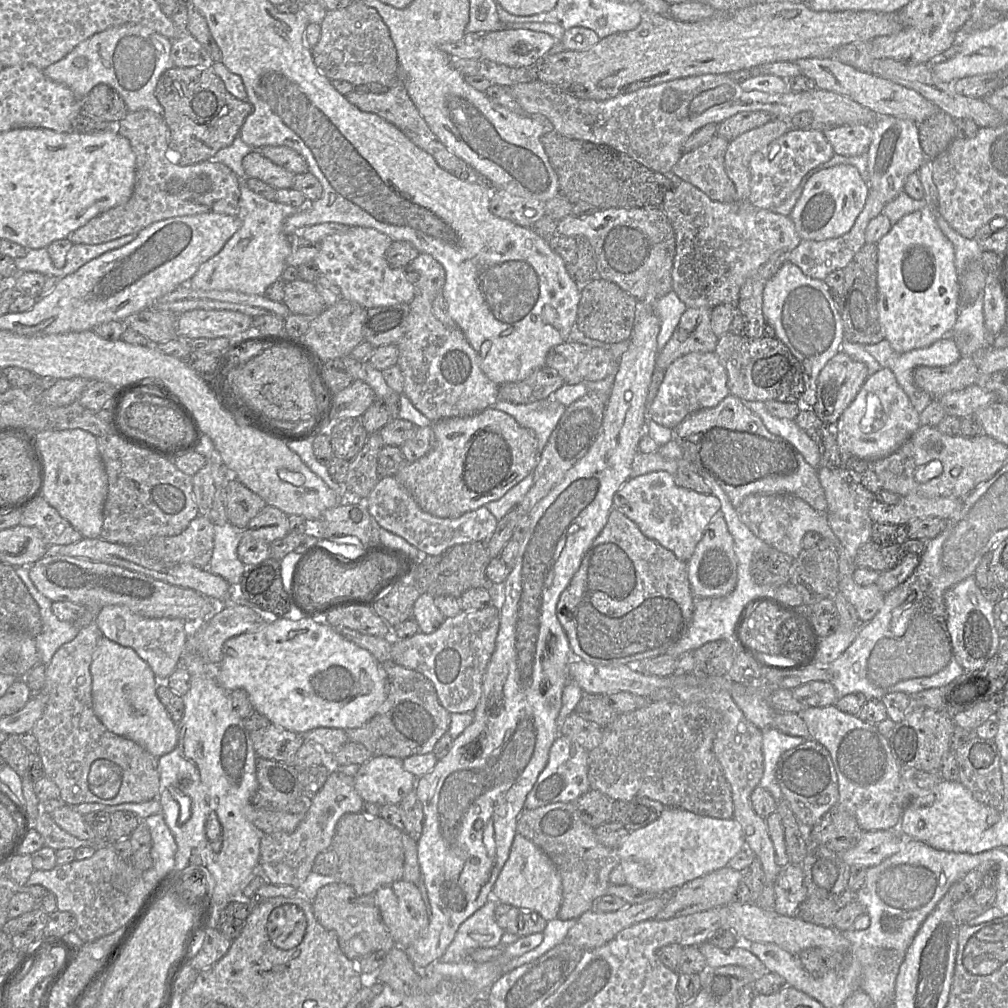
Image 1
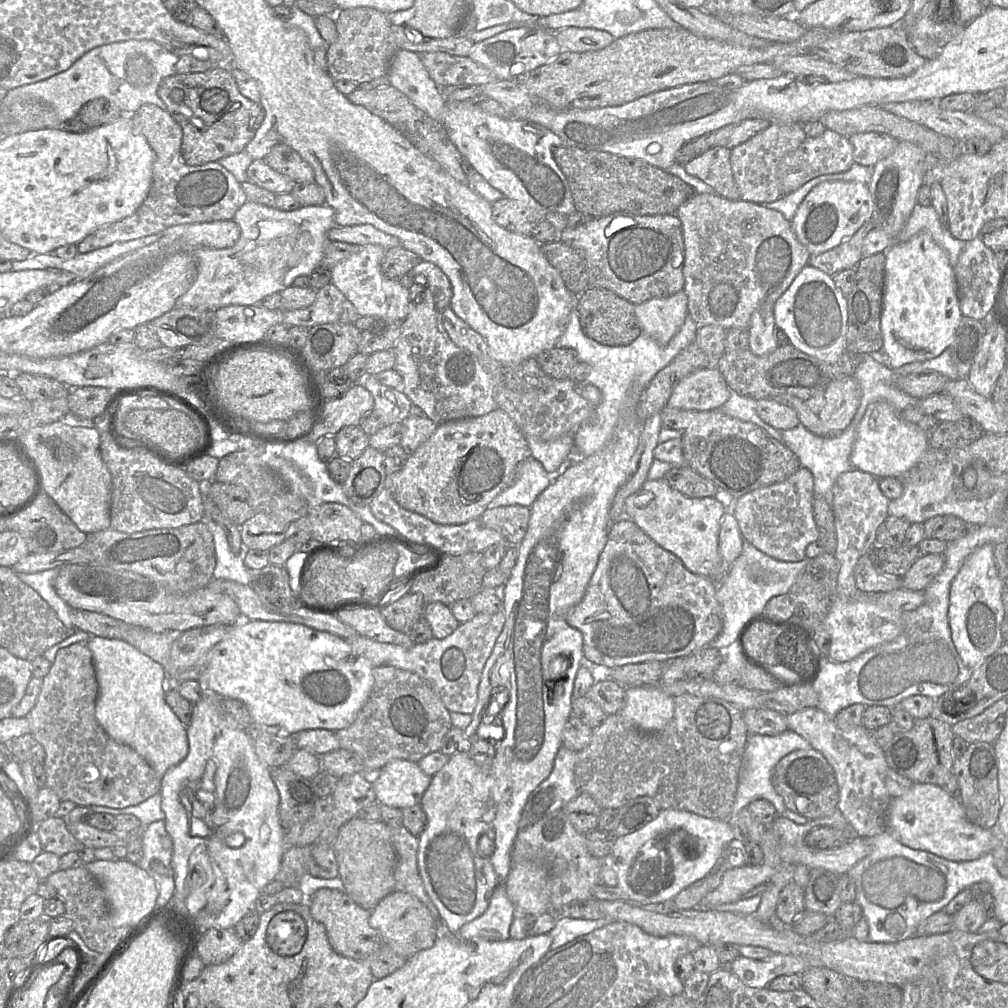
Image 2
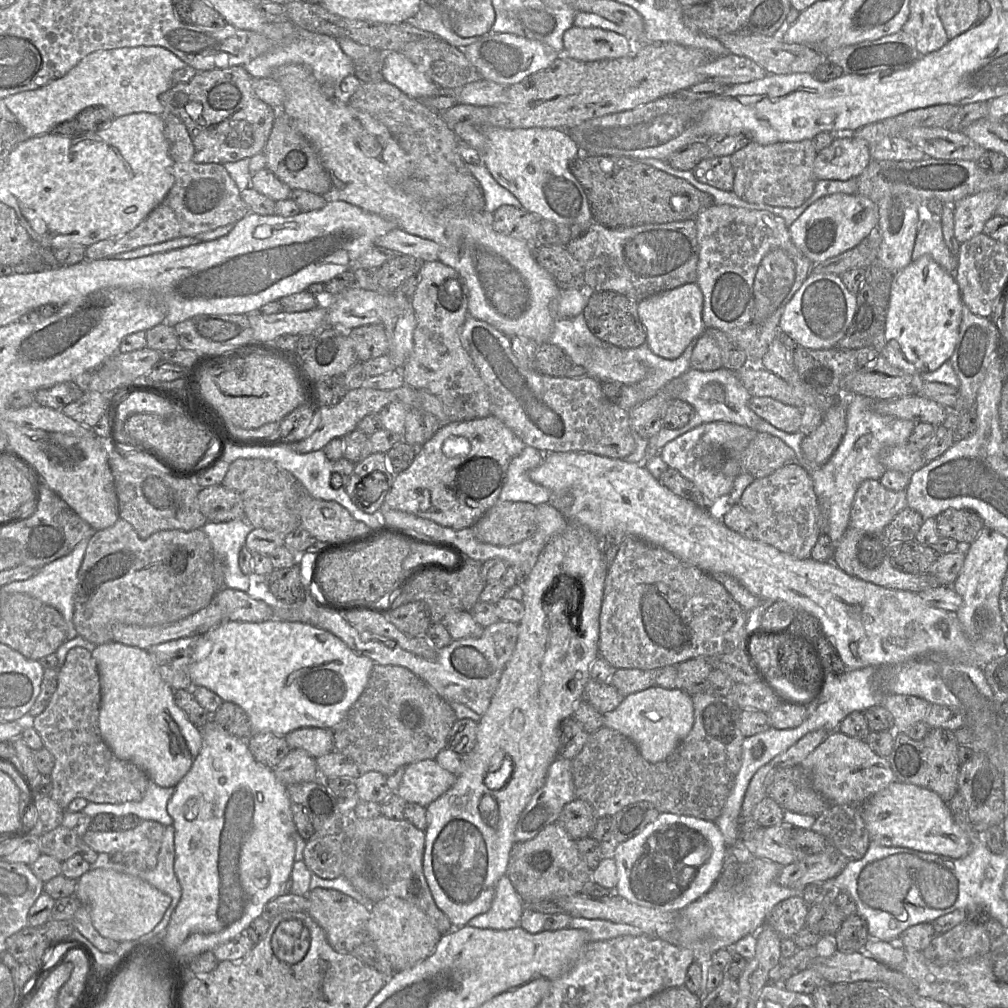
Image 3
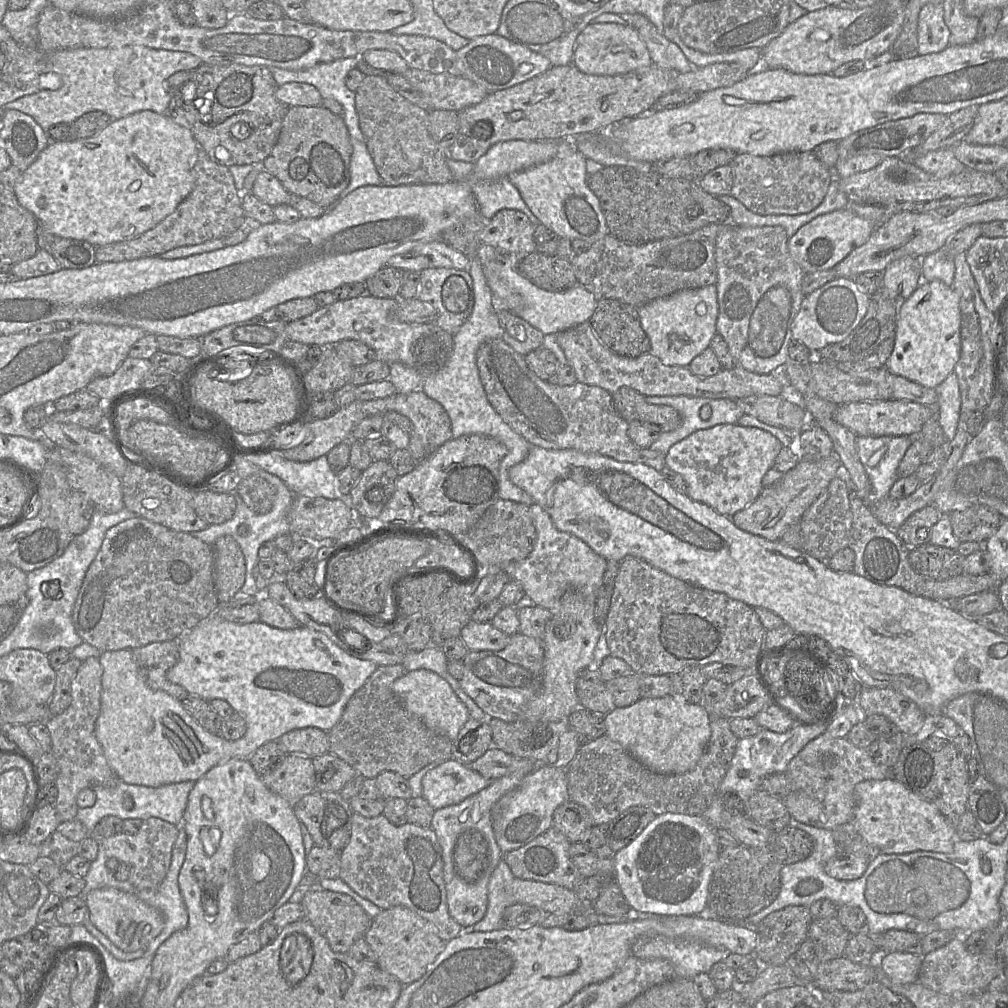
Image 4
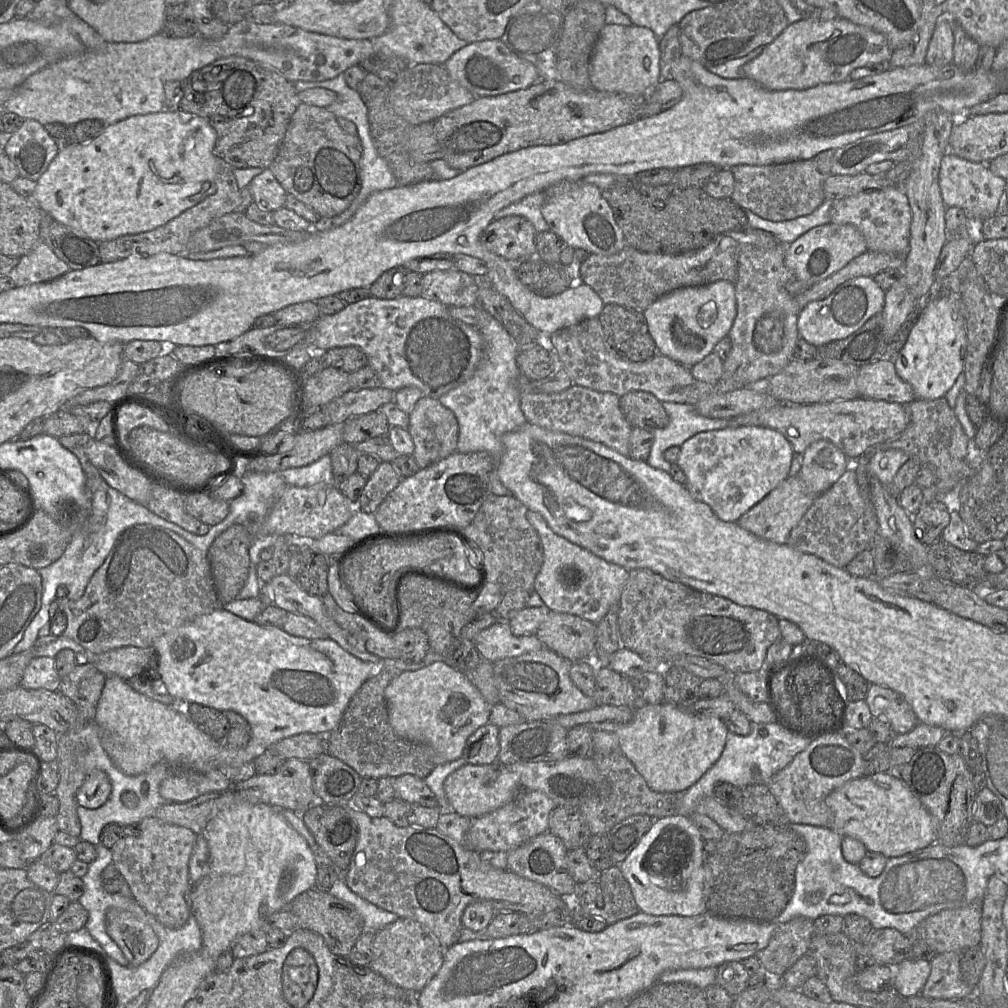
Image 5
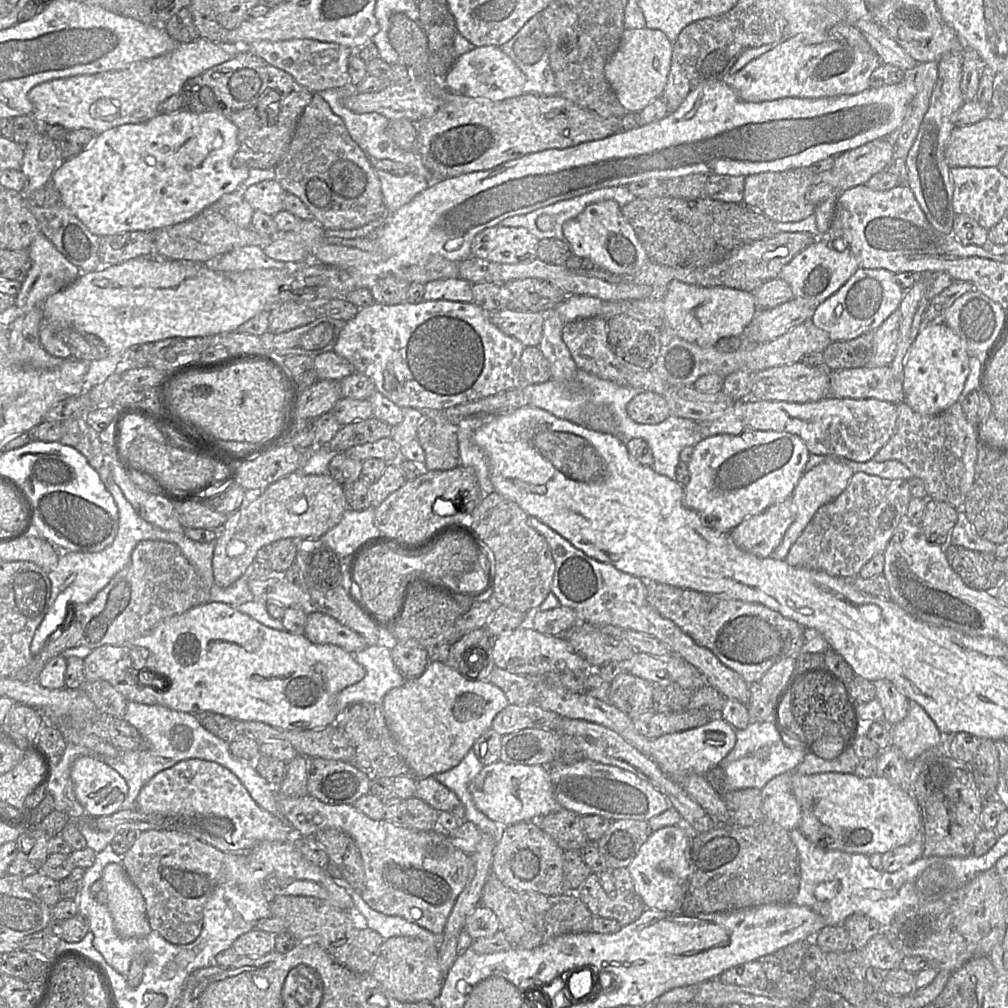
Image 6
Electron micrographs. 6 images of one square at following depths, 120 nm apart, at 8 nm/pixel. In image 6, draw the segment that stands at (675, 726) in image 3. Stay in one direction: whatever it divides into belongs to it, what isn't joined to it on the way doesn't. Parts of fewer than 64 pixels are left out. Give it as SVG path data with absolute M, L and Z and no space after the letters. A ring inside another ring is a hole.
M716 716L702 726L652 739L650 758L663 773L678 782L686 774L704 775L709 769L719 765L735 743L734 728L721 716Z

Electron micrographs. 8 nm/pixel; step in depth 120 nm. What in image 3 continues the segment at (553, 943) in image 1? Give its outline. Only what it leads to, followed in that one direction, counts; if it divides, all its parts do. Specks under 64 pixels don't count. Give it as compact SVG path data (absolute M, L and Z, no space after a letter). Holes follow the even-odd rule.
M572 918L569 928L586 930L592 939L610 940L619 936L645 935L639 928L603 919Z

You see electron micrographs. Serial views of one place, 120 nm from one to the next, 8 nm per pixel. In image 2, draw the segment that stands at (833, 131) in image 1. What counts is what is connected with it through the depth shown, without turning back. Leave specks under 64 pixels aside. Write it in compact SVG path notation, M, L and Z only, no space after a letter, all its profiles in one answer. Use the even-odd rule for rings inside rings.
M879 132L857 133L848 139L853 145L855 163L871 169L880 160L891 155L899 143L897 139Z

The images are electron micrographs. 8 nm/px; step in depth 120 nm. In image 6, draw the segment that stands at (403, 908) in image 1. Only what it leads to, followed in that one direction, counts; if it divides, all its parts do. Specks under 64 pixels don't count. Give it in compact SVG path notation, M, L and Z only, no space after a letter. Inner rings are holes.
M405 936L384 939L371 974L394 998L406 1003L436 1003L443 983L437 946Z

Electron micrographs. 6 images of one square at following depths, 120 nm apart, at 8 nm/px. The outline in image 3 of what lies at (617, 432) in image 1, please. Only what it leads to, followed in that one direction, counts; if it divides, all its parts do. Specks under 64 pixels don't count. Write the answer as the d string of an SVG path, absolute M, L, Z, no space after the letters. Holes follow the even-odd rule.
M570 524L564 533L553 537L540 553L536 564L526 575L521 586L523 597L521 602L524 606L524 615L518 623L518 639L515 650L502 672L498 686L492 696L487 711L481 715L476 733L476 744L473 750L468 753L466 768L456 776L453 786L438 799L430 803L426 809L429 814L429 825L425 831L425 850L423 856L423 872L427 880L430 891L437 906L448 916L453 928L467 925L473 917L485 913L492 905L495 889L498 880L506 874L510 851L515 844L514 832L519 817L530 801L531 797L545 783L550 764L557 758L561 744L561 725L572 717L575 706L580 699L583 699L584 687L589 677L589 668L592 662L598 657L599 643L599 617L604 594L604 582L606 578L606 563L602 551L602 540L589 530ZM506 758L512 762L512 773L509 780L499 789L491 789L486 786L484 778L498 771ZM484 795L490 795L498 804L498 822L495 827L488 825L479 811L479 803Z

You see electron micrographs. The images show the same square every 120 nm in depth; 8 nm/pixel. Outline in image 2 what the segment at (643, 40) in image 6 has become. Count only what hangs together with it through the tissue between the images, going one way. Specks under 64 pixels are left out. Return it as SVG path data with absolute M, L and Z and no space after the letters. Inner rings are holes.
M568 27L554 33L561 52L597 51L609 46L615 40L608 32L594 28Z

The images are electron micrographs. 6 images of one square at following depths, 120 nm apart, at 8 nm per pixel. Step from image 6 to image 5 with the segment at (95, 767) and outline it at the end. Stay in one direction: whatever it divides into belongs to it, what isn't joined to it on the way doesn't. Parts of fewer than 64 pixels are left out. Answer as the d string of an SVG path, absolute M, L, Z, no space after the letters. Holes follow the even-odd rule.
M94 770L78 789L76 801L79 806L97 809L108 800L111 789L111 782L107 774L101 770Z

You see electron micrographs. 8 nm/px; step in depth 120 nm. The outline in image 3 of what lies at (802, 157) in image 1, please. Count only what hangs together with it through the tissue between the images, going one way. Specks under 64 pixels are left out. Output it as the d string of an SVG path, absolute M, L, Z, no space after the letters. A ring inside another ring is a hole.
M837 137L832 143L817 152L814 161L814 174L817 180L848 180L857 178L872 160L866 142L853 137Z

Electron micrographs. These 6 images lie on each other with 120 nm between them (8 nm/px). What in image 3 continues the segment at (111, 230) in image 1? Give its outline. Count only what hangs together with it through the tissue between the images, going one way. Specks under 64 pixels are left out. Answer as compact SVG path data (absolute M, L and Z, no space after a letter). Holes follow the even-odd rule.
M174 114L163 115L165 136L173 161L174 184L164 200L133 230L121 238L107 239L86 247L88 260L103 260L143 246L179 237L195 237L218 227L235 224L249 212L240 190L222 164L196 163L193 142L184 123Z

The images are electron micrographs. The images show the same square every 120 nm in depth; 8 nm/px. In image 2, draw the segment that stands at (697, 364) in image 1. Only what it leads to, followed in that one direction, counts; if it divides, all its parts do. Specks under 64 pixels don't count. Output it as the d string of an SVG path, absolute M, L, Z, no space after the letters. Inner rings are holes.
M703 368L684 377L673 389L666 407L692 411L719 409L730 396L719 368Z

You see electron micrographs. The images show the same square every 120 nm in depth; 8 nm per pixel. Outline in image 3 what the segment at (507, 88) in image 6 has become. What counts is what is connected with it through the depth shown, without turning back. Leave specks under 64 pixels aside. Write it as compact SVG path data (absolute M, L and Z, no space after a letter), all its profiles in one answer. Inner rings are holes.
M489 33L484 35L475 43L464 48L463 52L482 75L482 79L490 80L506 87L544 70L559 56L558 52L545 43L509 33Z

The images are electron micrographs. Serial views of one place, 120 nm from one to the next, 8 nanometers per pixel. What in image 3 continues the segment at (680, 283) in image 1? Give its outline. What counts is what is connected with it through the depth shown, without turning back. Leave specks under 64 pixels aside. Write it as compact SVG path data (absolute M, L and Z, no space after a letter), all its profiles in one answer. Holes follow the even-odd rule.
M713 204L701 211L694 219L697 227L697 241L699 244L699 260L697 266L696 284L703 294L702 320L705 328L718 329L727 334L730 339L745 352L750 363L760 363L766 354L770 343L777 337L779 322L786 304L801 287L805 279L812 272L814 263L804 255L792 242L789 228L786 227L783 218L768 211L749 210L726 204Z

